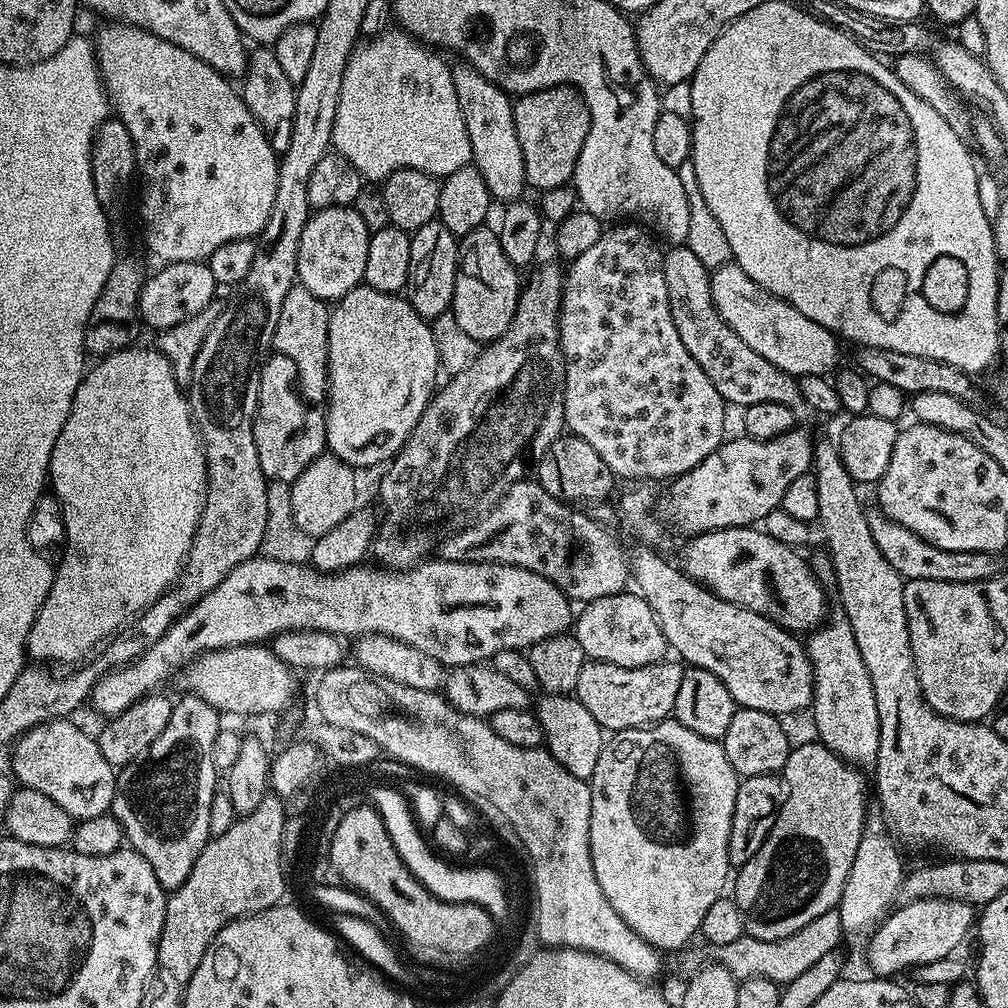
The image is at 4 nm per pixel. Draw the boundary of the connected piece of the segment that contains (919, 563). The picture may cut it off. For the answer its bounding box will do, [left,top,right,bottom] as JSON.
[867,507,1005,582]

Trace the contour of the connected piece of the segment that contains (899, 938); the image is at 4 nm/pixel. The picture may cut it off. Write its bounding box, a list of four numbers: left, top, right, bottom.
[868,898,978,978]

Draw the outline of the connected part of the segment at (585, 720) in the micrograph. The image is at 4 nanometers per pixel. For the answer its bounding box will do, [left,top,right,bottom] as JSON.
[534,693,604,780]

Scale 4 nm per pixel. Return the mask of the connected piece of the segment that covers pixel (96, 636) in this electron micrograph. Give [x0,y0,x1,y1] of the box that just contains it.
[26,347,208,666]

